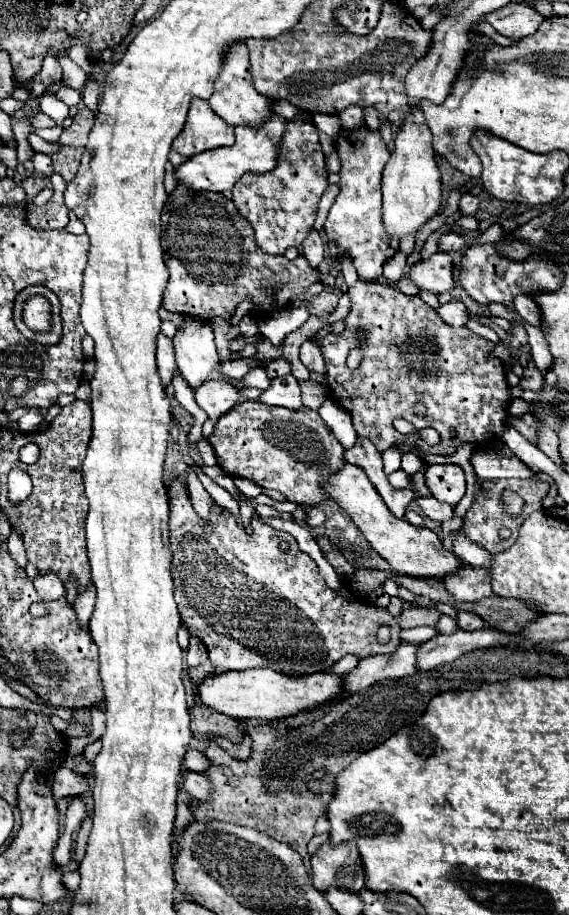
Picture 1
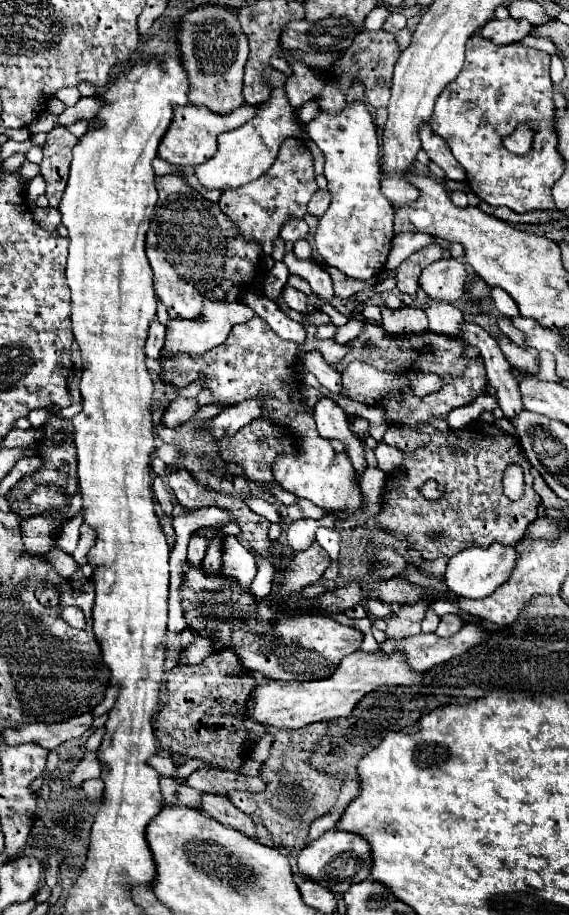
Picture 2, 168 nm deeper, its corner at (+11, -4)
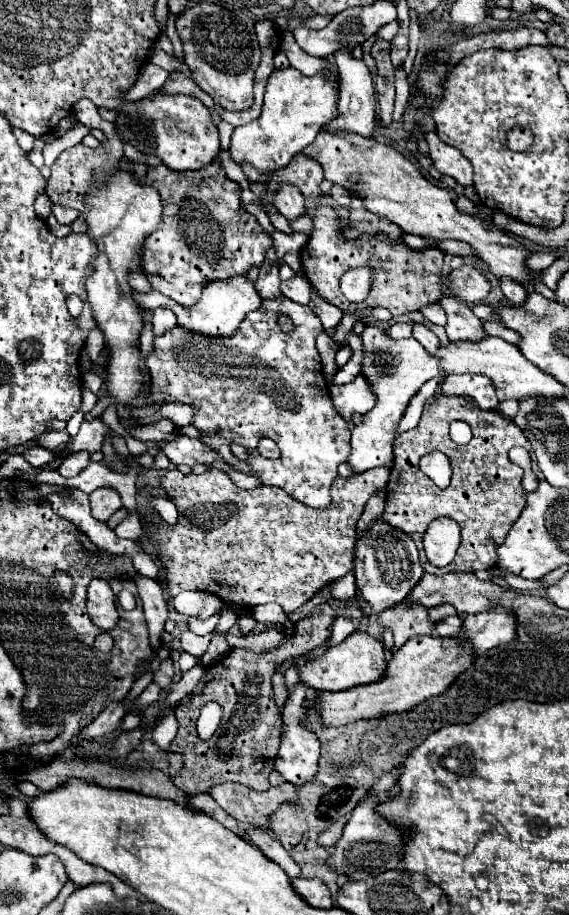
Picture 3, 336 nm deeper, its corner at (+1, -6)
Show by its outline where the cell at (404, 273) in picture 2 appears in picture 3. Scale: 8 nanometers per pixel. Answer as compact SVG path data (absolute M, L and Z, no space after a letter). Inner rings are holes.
M320 204L316 208L314 214L314 230L310 234L308 246L300 252L302 258L302 270L306 274L306 278L310 280L312 288L328 302L332 302L334 306L338 306L342 312L360 312L366 308L374 308L374 306L382 306L388 308L394 316L398 314L408 314L412 310L420 310L426 304L438 302L442 292L442 284L440 284L440 276L442 276L442 266L444 266L444 252L440 248L426 248L426 250L412 250L404 244L404 240L392 244L392 240L384 240L384 238L376 238L376 236L364 236L364 240L358 240L356 244L344 240L344 236L340 236L338 230L338 214L334 208ZM372 260L376 260L376 276L374 276L374 284L372 284L372 292L370 296L360 302L360 304L352 304L348 302L338 286L340 276L354 266L360 264L372 264Z

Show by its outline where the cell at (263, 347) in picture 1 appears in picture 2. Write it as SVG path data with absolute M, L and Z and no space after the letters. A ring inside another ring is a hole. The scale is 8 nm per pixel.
M254 316L250 322L234 326L226 344L220 344L202 356L174 354L174 358L166 358L160 354L160 360L162 374L158 374L158 378L164 384L182 388L204 378L202 386L212 392L216 404L220 406L236 406L238 402L256 398L260 394L272 398L266 402L266 406L262 406L262 420L270 420L288 430L294 436L298 450L298 454L280 454L274 460L272 470L276 484L332 514L346 512L350 516L360 510L362 492L356 482L354 468L350 466L350 458L346 458L344 452L336 452L330 446L330 440L318 434L312 410L304 406L306 402L300 392L302 380L296 374L296 368L300 366L296 342L278 338L270 326L262 322L262 318Z

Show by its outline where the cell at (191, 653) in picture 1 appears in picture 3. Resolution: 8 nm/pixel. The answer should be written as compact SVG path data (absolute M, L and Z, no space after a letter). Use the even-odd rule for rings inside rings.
M188 630L188 632L184 632L184 634L180 636L180 642L182 642L182 650L184 650L184 652L200 658L200 656L206 652L208 644L210 644L210 636L208 636L208 634L206 634L206 636L198 636L198 634L194 634L194 632Z

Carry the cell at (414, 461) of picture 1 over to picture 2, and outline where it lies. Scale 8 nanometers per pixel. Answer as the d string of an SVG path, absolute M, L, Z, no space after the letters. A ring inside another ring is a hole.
M380 442L380 444L376 446L374 454L376 454L378 468L380 468L382 472L386 472L386 474L388 474L388 472L394 472L394 470L402 464L402 450L392 448L392 446L388 446L386 442Z

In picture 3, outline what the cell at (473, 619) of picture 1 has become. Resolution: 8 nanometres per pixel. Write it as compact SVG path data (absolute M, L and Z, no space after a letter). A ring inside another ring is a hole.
M456 614L456 616L448 616L446 620L442 620L440 624L436 624L436 632L440 638L450 638L450 636L456 636L456 632L460 632L460 624L462 624L462 618Z

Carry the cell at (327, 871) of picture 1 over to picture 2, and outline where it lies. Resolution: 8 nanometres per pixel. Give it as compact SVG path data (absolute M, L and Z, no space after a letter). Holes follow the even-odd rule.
M336 828L324 832L318 840L310 842L298 856L298 868L306 878L338 894L344 894L352 884L370 878L370 866L372 858L370 858L370 844L366 842L366 838Z

